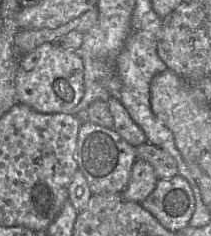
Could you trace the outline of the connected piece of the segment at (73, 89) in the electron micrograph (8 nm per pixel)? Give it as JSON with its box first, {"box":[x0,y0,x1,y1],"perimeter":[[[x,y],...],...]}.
{"box":[16,43,84,113],"perimeter":[[[44,43],[19,59],[16,79],[18,103],[40,113],[72,113],[84,96],[84,64],[77,51]]]}

